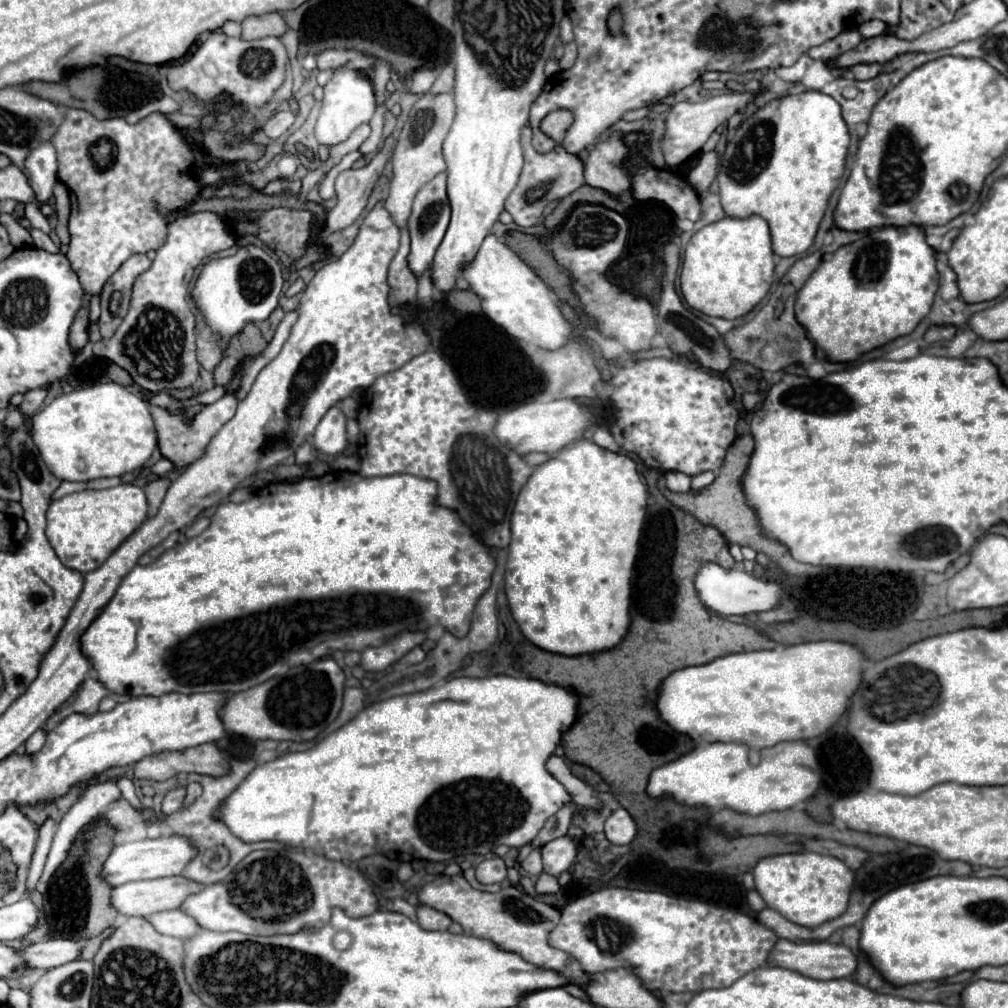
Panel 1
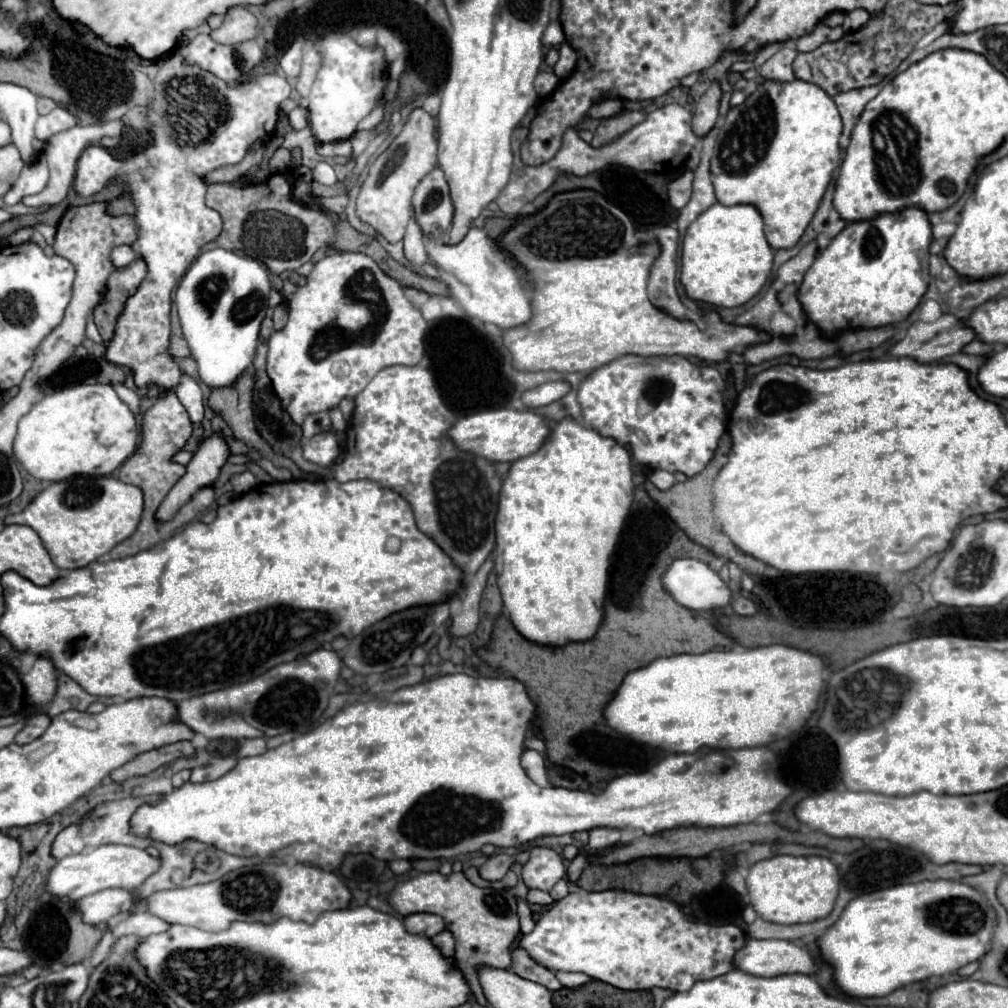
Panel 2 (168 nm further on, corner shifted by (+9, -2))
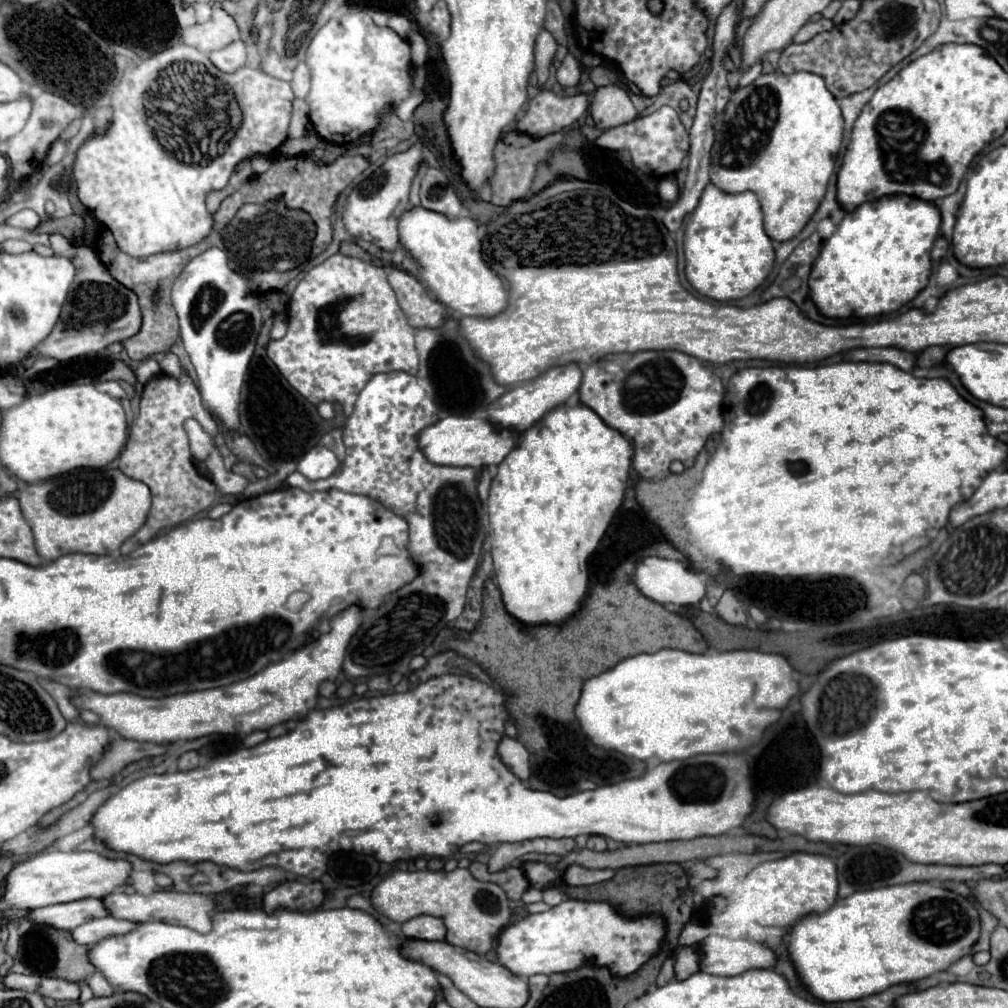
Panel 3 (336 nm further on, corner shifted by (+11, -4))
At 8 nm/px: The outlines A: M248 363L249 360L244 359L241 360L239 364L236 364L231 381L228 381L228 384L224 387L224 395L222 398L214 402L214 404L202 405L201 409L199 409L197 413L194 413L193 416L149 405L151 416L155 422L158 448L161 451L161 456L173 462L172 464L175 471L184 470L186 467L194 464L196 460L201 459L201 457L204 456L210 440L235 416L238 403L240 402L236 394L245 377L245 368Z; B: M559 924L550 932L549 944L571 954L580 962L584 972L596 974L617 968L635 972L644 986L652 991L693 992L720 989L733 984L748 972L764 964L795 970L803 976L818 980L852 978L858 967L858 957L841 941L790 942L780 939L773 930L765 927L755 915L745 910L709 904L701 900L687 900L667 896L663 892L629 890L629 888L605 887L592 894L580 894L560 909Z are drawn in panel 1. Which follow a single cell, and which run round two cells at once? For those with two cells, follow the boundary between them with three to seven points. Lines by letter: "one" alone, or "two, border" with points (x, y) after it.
A: one
B: two, border (780, 939), (769, 953), (767, 963)

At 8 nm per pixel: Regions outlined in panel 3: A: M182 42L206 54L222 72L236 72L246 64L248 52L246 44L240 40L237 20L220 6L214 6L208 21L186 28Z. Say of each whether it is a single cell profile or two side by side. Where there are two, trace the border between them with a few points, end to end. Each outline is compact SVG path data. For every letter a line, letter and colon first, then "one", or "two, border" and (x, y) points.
A: two, border (239, 40), (232, 41), (219, 49), (211, 51), (207, 55)

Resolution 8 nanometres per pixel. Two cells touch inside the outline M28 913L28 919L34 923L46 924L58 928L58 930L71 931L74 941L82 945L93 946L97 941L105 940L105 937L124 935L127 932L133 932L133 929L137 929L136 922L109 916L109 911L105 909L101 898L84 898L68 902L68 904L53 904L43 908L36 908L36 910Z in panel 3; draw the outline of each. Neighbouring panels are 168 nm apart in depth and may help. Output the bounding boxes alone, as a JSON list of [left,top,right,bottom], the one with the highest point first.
[[28,898,109,931],[71,916,137,946]]

